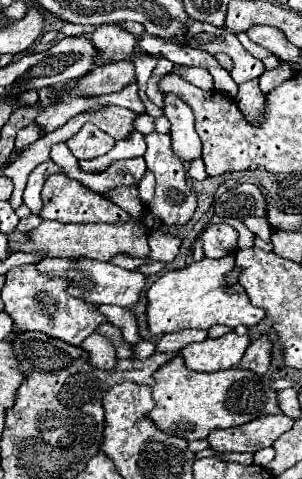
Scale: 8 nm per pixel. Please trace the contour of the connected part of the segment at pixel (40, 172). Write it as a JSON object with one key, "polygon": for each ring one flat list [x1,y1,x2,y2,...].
{"polygon":[[46,161,46,163,38,165,38,167,30,173,30,177,28,177,28,185,26,185,26,189,24,189,24,205,26,205,34,215,38,215,42,209,42,183,44,183,44,179,46,179,50,173,62,173,62,169,60,169,56,163]]}

